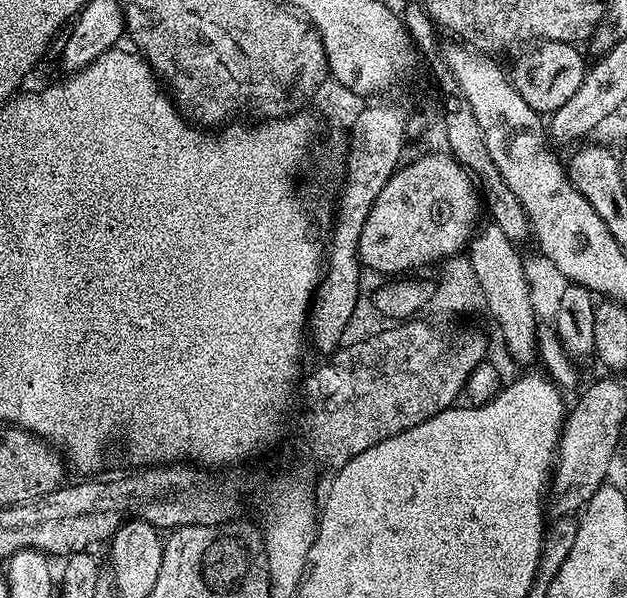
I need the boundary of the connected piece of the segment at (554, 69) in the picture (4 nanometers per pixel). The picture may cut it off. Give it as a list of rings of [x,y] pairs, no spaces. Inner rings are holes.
[[[541,41],[533,44],[529,53],[524,53],[510,68],[510,80],[512,86],[518,91],[518,95],[522,95],[522,99],[526,99],[526,103],[530,103],[530,107],[534,107],[534,111],[541,115],[551,115],[558,111],[567,100],[571,99],[578,87],[581,86],[586,70],[586,62],[584,57],[579,53],[575,44],[566,41]]]

